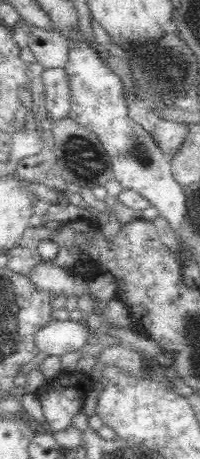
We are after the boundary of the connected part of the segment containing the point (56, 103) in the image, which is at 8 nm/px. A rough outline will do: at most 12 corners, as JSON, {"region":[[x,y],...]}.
{"region":[[61,68],[45,69],[47,120],[67,116],[67,79]]}

